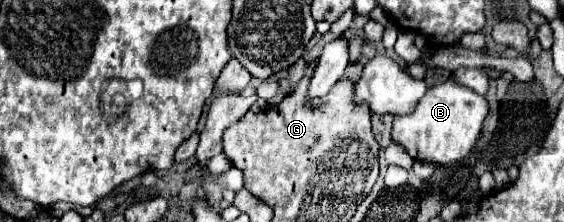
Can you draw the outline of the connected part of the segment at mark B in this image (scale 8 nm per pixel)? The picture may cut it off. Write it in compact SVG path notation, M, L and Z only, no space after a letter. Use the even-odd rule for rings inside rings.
M449 78L429 88L429 92L417 102L411 114L395 116L391 138L393 142L401 144L413 160L433 164L453 164L465 158L475 146L487 112L489 106L481 94Z

